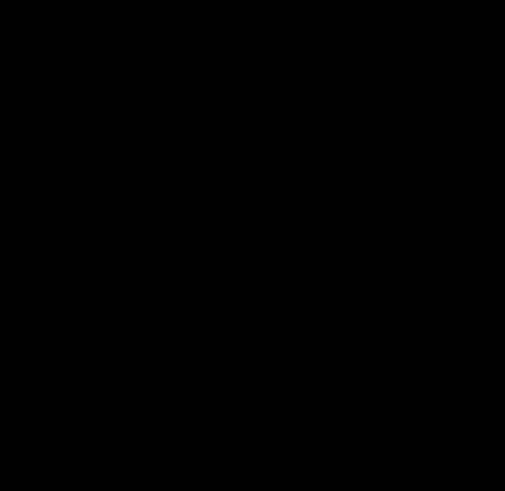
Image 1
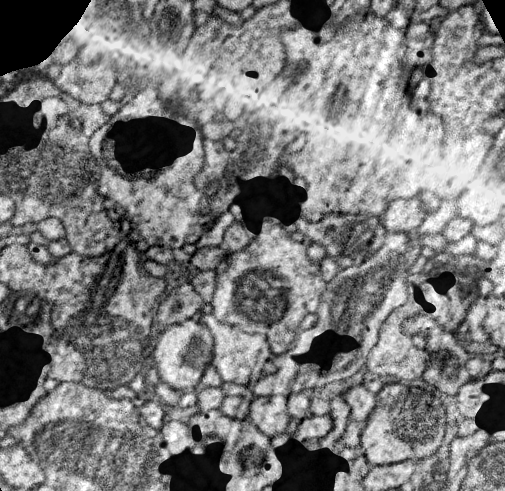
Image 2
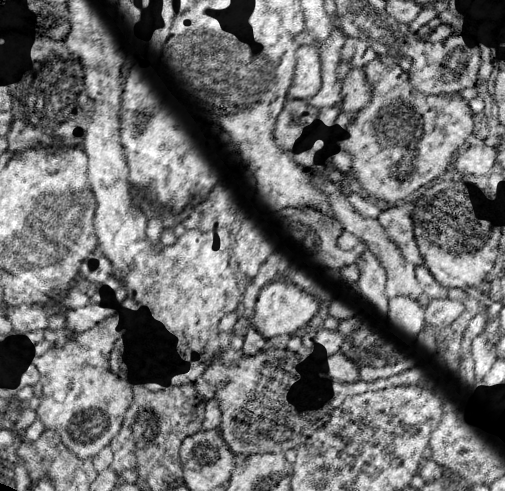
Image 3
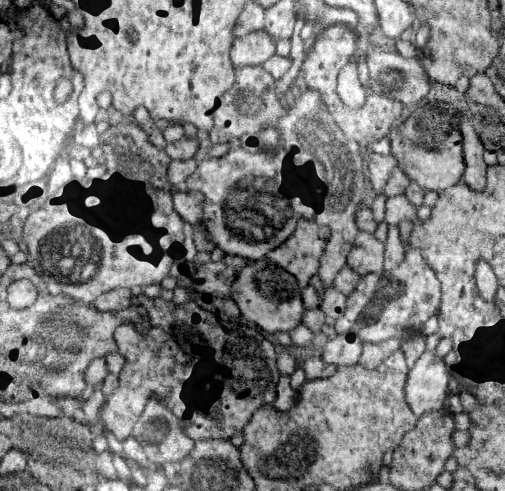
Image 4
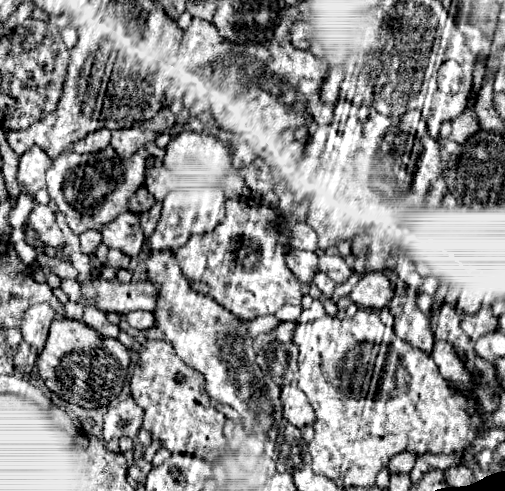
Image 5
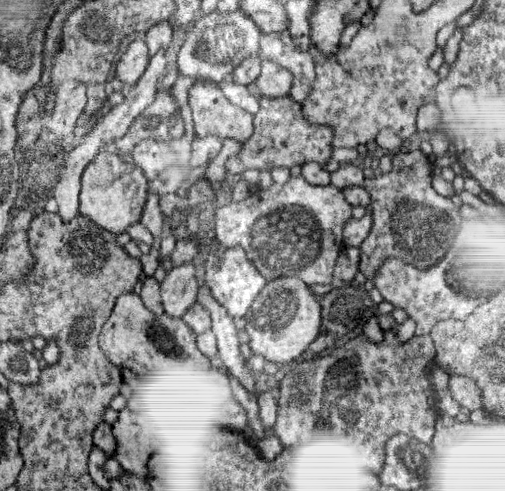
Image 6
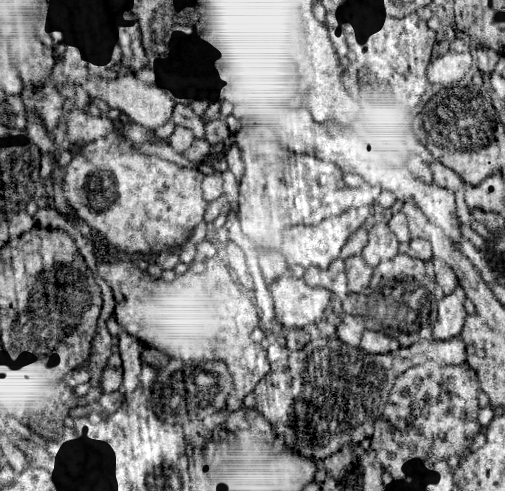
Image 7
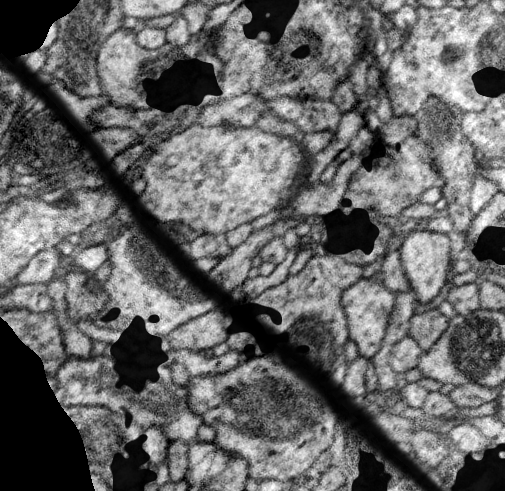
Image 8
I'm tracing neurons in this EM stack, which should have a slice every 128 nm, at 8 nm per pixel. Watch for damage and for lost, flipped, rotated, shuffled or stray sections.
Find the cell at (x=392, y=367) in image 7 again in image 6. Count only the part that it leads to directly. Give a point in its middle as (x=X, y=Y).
(x=218, y=474)

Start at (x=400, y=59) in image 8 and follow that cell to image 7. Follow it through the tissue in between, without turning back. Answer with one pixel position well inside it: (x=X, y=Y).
(x=146, y=461)

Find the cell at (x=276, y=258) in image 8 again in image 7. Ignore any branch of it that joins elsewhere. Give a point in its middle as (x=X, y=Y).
(x=212, y=186)

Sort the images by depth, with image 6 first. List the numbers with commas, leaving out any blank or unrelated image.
6, 4, 2, 5, 7, 3, 8

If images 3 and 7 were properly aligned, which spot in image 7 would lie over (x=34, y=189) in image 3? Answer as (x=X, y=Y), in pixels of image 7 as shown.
(x=36, y=271)

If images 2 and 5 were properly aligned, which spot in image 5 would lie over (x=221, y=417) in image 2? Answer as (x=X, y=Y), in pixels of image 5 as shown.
(x=140, y=182)

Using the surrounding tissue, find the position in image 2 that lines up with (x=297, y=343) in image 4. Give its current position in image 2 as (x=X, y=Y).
(x=156, y=388)

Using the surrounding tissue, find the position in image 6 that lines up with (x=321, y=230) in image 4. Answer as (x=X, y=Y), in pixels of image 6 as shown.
(x=215, y=266)

